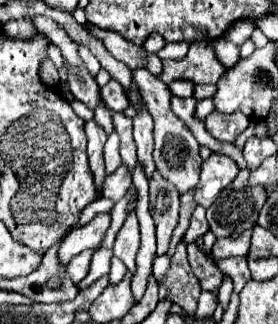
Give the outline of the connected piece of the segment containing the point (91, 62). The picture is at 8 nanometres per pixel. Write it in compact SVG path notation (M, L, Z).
M80 47L80 57L82 57L82 61L86 63L86 67L88 67L88 71L90 71L92 75L96 75L96 73L100 71L100 63L98 63L98 59L88 51L88 47Z

